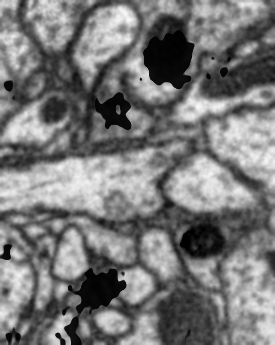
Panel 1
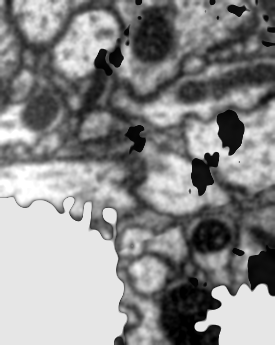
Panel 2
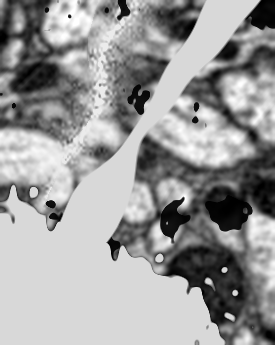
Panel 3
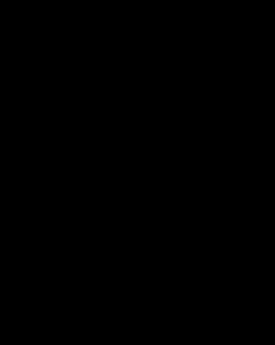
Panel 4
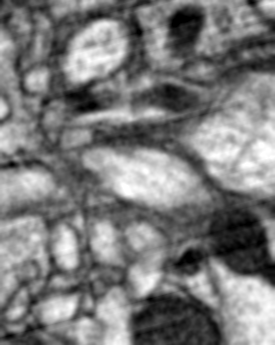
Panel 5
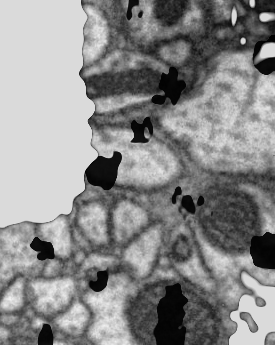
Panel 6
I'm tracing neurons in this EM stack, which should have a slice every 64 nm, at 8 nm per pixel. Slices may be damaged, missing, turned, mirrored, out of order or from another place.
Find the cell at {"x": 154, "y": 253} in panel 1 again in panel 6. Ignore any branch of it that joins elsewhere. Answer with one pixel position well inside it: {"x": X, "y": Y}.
{"x": 127, "y": 220}

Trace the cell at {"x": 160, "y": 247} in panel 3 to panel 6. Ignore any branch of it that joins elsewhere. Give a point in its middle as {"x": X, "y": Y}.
{"x": 140, "y": 257}

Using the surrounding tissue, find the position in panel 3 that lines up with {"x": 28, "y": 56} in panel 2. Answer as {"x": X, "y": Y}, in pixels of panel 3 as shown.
{"x": 22, "y": 28}

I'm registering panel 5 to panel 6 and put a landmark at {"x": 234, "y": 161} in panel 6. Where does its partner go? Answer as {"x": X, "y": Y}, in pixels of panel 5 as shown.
{"x": 243, "y": 179}

